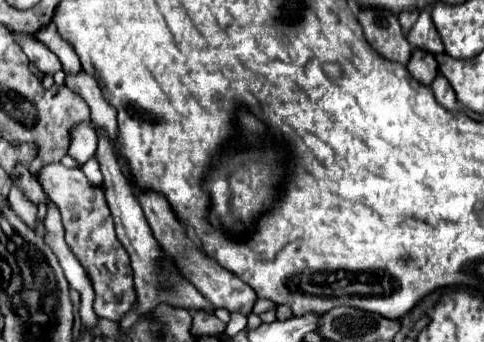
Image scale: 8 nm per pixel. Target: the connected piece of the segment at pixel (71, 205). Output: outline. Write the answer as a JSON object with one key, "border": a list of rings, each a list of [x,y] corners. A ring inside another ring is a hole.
{"border":[[[47,164],[35,174],[35,178],[41,184],[43,192],[51,198],[51,202],[61,212],[63,226],[65,226],[65,240],[69,248],[75,252],[83,268],[91,274],[97,316],[119,322],[127,312],[133,310],[137,296],[133,288],[129,254],[125,252],[125,248],[115,236],[115,226],[113,226],[113,218],[103,188],[91,186],[83,170],[65,168],[63,164]]]}

